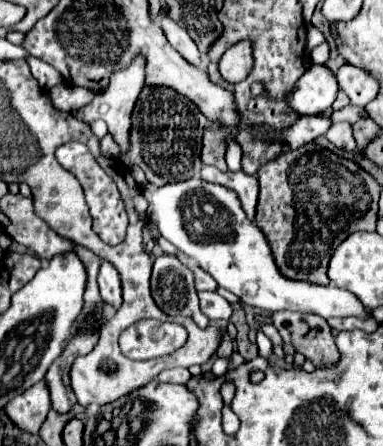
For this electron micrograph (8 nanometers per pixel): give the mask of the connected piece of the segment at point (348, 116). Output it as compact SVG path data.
M345 106L345 108L337 110L337 112L333 112L331 114L331 120L333 122L349 122L349 124L355 124L359 118L365 118L365 116L367 116L365 110L359 112L359 108L355 108L355 106Z

